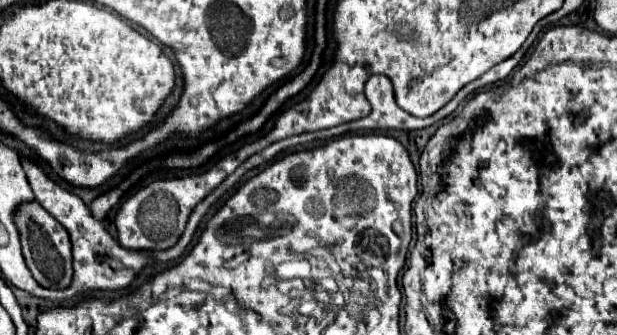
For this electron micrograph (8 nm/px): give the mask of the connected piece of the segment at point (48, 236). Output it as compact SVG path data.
M24 203L16 213L16 225L20 231L22 253L38 285L46 289L66 289L72 281L72 245L66 229L38 203Z

